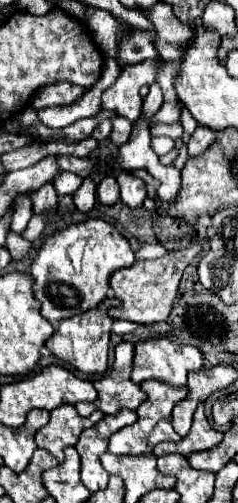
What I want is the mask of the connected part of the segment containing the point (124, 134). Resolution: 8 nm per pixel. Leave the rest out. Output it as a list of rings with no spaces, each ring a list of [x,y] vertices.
[[[124,117],[112,119],[112,135],[110,135],[110,139],[112,139],[116,145],[126,143],[128,137],[130,137],[130,131],[132,131],[132,123],[130,123],[128,119],[124,119]]]

